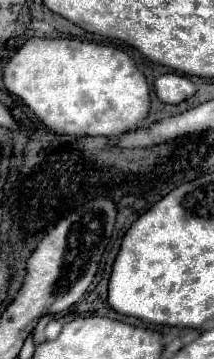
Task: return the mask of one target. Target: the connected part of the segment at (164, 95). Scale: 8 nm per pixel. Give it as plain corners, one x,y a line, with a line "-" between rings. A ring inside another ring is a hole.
165,73
155,81
155,93
163,103
181,103
195,93
195,85
177,73

